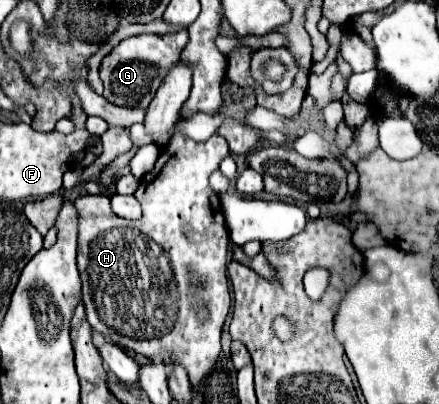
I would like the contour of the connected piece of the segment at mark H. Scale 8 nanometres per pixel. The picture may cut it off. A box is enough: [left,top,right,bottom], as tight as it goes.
[76,134,230,386]

